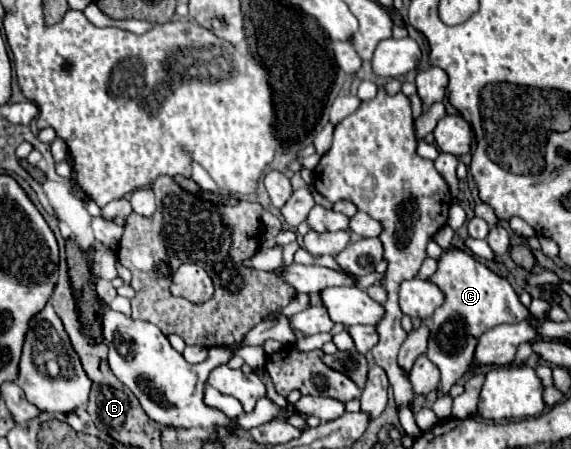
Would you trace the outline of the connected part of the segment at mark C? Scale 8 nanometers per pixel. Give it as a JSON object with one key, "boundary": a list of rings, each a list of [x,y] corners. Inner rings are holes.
{"boundary":[[[450,246],[442,252],[442,256],[438,258],[438,270],[430,280],[444,292],[444,304],[436,308],[432,316],[426,352],[426,356],[438,366],[442,374],[440,389],[443,394],[437,398],[432,410],[438,419],[443,419],[451,416],[453,399],[449,395],[450,389],[474,364],[472,356],[478,336],[498,324],[516,324],[530,320],[530,310],[518,300],[518,294],[508,284],[508,280],[500,278],[482,262],[474,260],[468,252],[456,246]]]}

